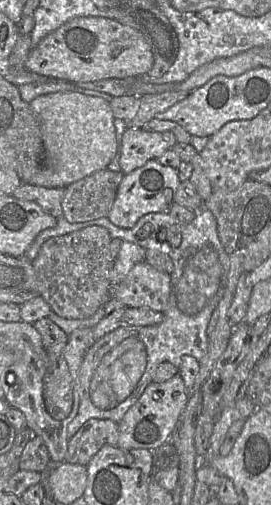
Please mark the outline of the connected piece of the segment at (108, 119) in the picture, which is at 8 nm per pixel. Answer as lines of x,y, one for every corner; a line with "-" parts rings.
55,92
38,96
29,104
40,124
43,156
37,172
27,181
27,184
45,188
65,188
108,167
117,151
114,116
108,101
79,92

